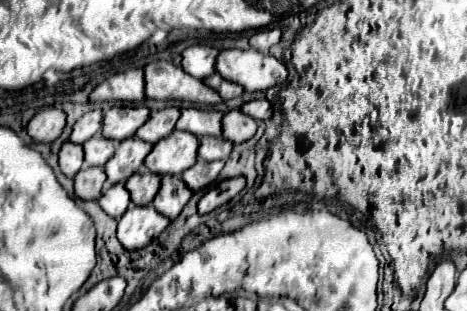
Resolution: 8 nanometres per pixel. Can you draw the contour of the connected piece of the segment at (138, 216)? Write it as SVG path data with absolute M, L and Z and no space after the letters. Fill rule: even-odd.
M151 204L149 206L131 206L125 216L121 216L117 226L117 240L125 250L139 250L157 238L169 220L161 216Z

